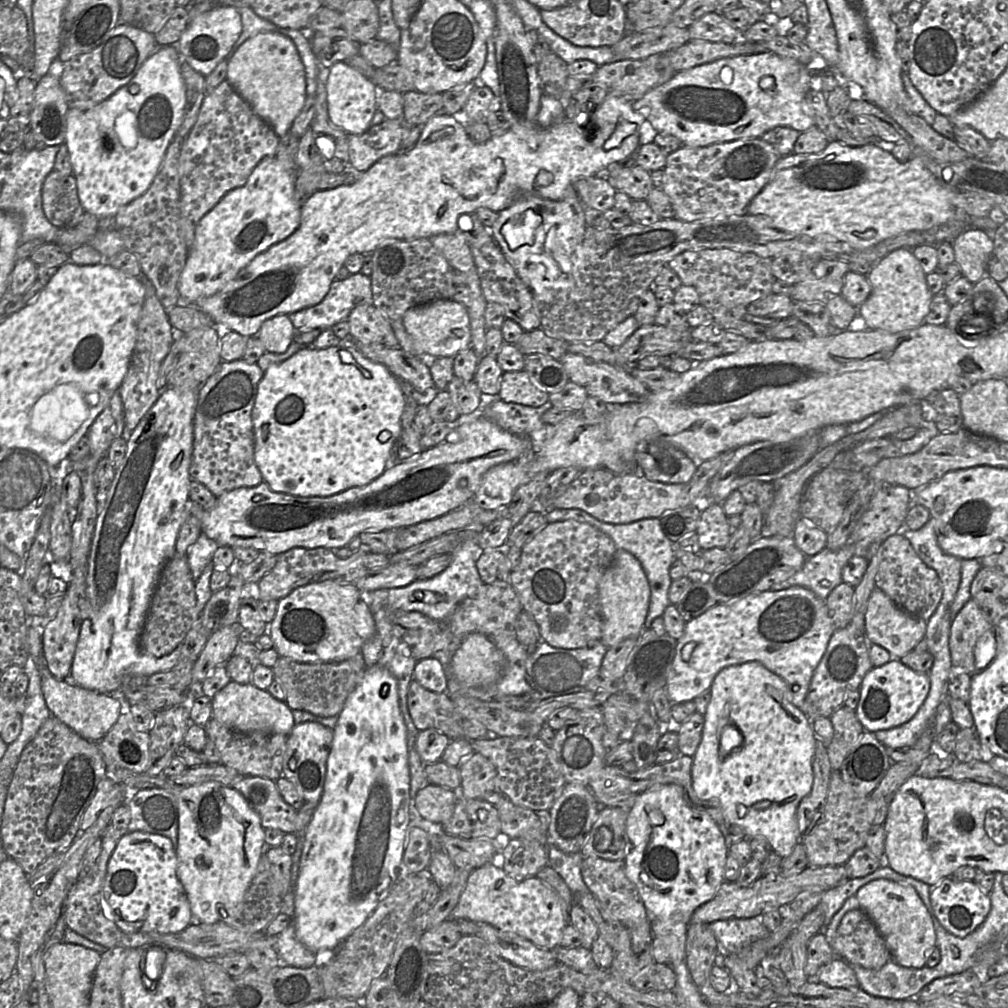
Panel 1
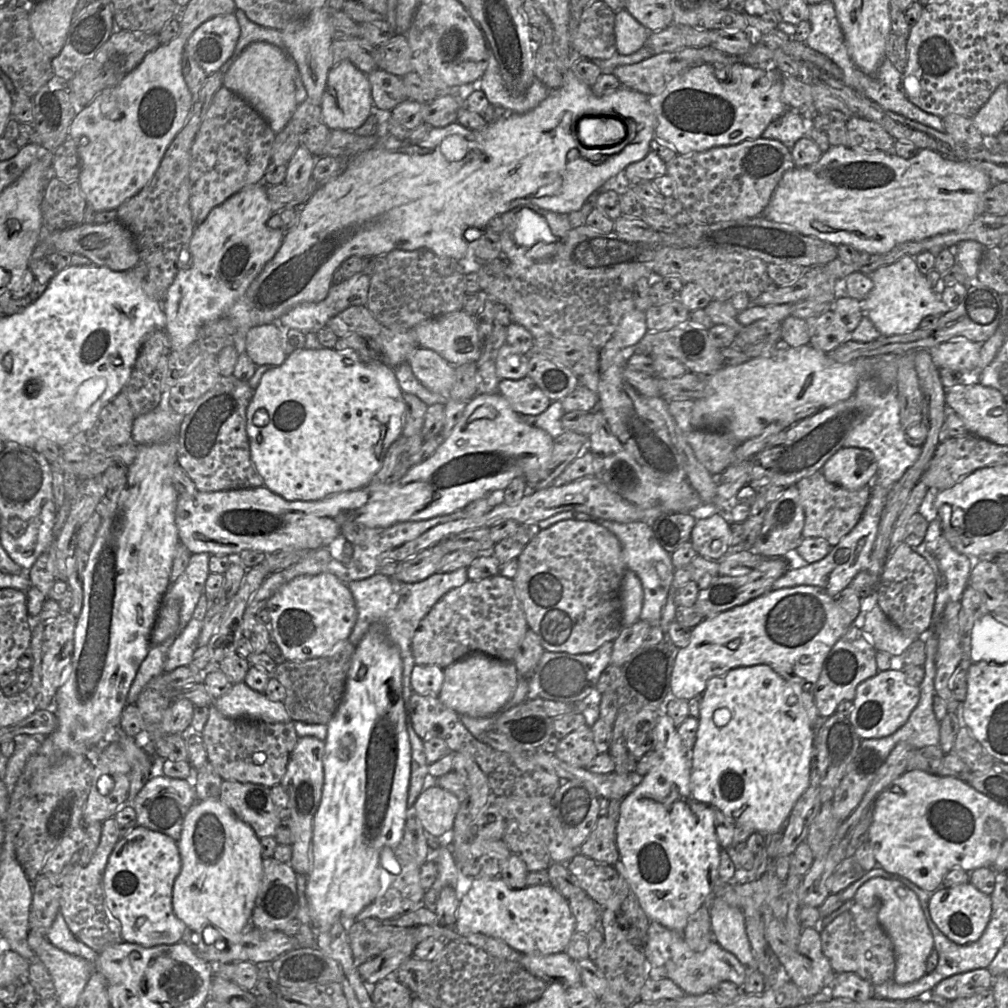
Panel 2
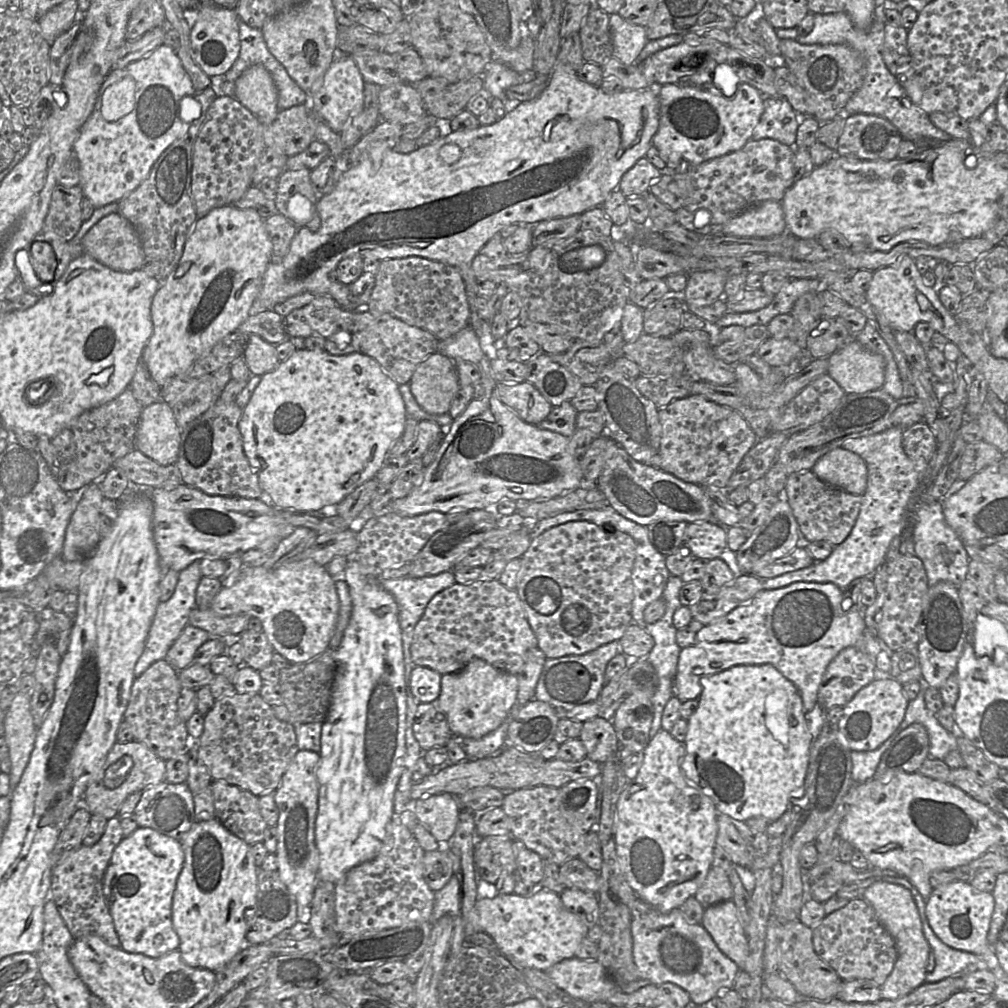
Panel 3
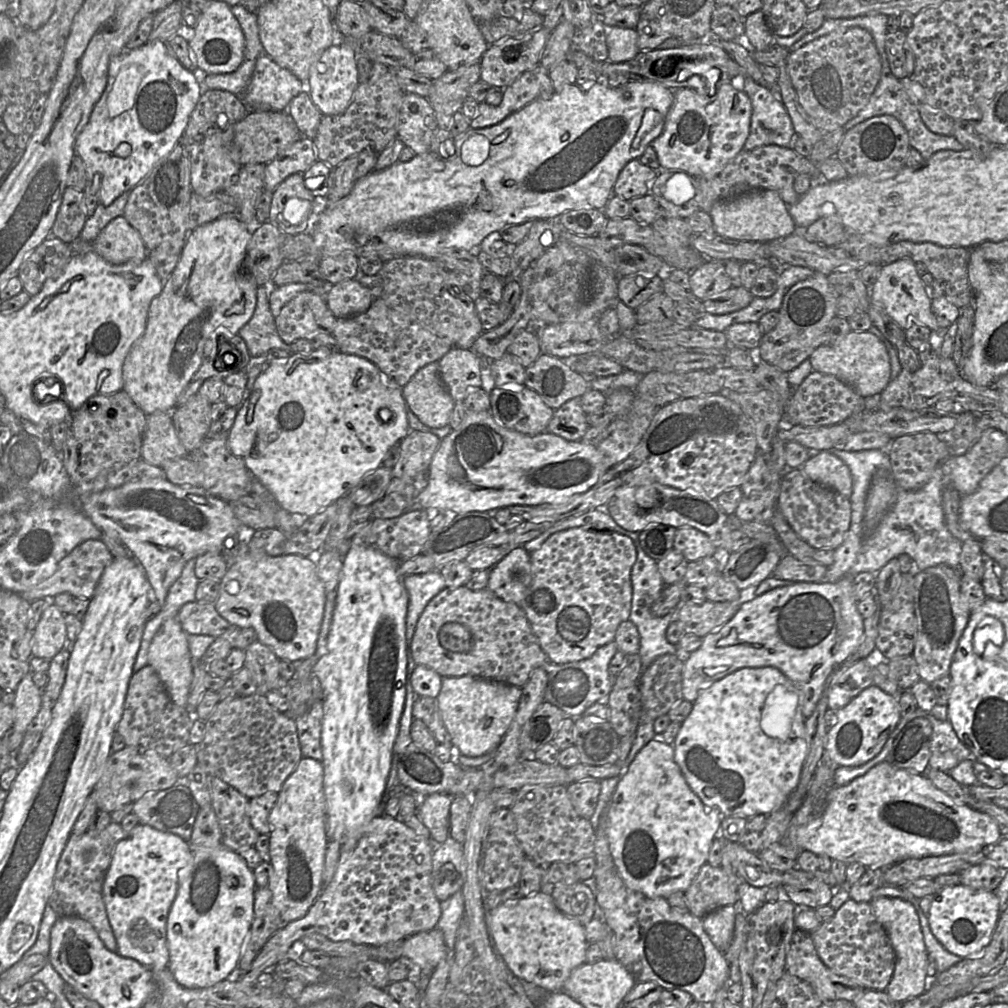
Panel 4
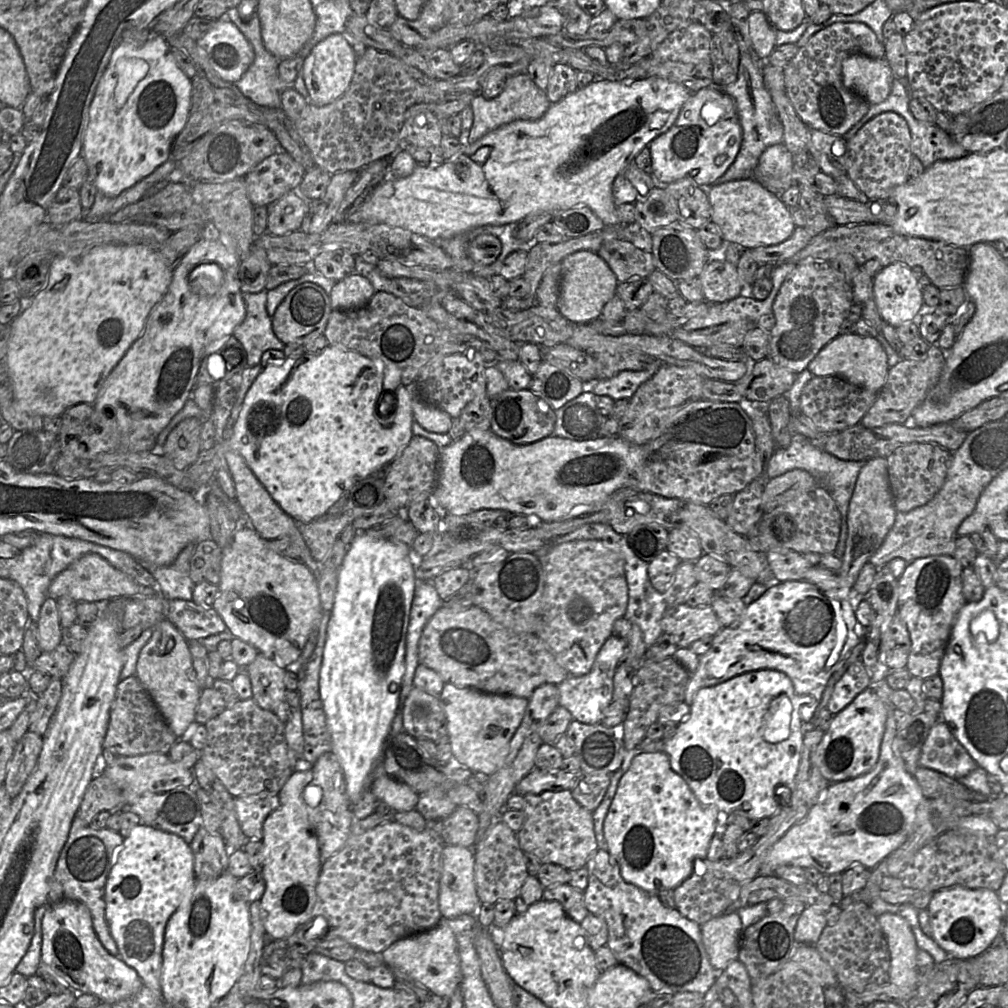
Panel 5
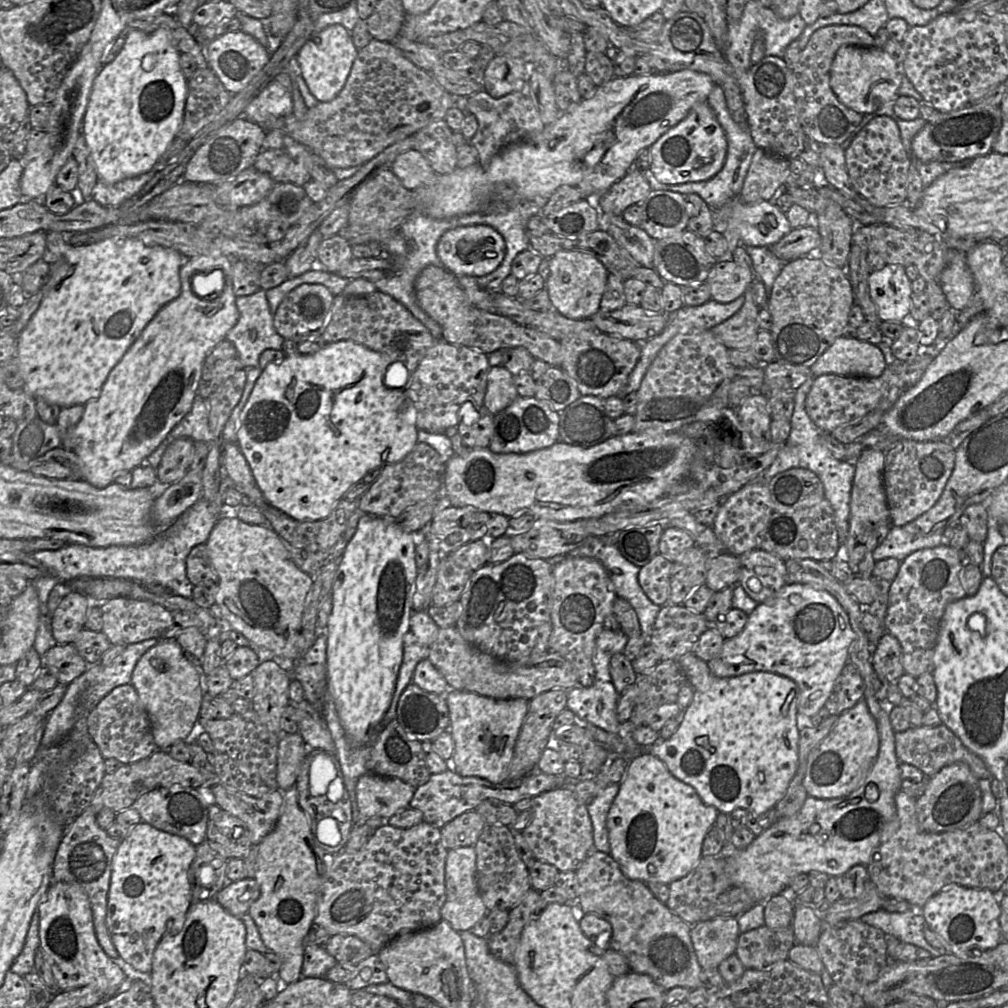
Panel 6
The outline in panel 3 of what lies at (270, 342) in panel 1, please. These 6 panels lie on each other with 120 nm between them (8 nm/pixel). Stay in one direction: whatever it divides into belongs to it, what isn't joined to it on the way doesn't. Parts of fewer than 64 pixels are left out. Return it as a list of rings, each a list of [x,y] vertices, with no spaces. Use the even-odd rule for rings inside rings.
[[[255,334],[247,335],[243,358],[251,375],[262,376],[273,371],[280,364],[275,345]]]

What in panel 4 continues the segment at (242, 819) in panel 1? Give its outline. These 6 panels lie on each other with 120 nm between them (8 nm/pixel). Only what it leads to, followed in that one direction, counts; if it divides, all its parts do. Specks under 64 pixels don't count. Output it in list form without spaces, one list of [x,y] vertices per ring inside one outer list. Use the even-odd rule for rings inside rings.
[[[223,844],[192,849],[190,863],[179,872],[177,896],[167,920],[168,968],[174,979],[188,989],[207,988],[228,979],[237,969],[254,919],[255,877],[239,853]]]

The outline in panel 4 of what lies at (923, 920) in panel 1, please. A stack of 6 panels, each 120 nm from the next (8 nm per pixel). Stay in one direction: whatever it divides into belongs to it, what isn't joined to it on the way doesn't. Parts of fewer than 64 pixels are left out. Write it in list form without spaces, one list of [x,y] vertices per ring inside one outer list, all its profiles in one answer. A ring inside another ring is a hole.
[[[885,896],[873,898],[870,905],[876,919],[887,932],[896,953],[895,969],[886,988],[887,994],[895,1002],[904,1002],[921,995],[928,988],[928,951],[916,909],[908,901]]]

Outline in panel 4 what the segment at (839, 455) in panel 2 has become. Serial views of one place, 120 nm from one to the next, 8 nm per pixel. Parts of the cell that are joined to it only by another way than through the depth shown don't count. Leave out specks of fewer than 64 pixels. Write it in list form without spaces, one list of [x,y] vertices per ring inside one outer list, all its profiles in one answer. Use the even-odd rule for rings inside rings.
[[[830,451],[813,453],[802,466],[802,471],[815,482],[850,498],[853,490],[850,469]]]

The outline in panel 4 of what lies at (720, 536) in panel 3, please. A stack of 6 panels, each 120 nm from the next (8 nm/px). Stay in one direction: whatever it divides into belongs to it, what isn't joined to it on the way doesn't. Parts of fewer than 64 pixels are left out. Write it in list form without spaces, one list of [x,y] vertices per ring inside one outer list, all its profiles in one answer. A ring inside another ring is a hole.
[[[690,526],[677,528],[673,549],[680,552],[688,562],[713,556],[717,551],[706,534]]]

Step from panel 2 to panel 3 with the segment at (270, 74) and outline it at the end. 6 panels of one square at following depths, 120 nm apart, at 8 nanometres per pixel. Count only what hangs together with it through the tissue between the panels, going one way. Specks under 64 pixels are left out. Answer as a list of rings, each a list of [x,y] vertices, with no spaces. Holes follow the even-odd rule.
[[[261,65],[246,69],[235,82],[235,98],[263,125],[272,123],[278,113],[278,95],[270,73]]]

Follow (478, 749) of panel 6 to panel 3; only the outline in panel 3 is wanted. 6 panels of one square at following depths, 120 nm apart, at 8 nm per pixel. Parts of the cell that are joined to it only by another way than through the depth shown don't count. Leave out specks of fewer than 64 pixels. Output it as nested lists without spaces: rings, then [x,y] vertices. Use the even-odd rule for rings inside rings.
[[[474,658],[463,669],[441,675],[441,692],[435,704],[445,714],[455,737],[479,739],[505,721],[517,700],[518,688],[517,675]]]

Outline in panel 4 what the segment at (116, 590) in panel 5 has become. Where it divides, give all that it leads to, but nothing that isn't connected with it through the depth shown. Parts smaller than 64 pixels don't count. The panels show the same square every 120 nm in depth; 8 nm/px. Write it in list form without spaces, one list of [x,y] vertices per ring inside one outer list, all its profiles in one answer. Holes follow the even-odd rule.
[[[92,539],[77,545],[65,558],[63,558],[56,571],[48,578],[31,589],[21,593],[21,597],[29,602],[37,599],[53,599],[60,593],[69,593],[74,598],[83,597],[91,599],[105,568],[113,561],[113,556],[107,546],[98,539]]]

